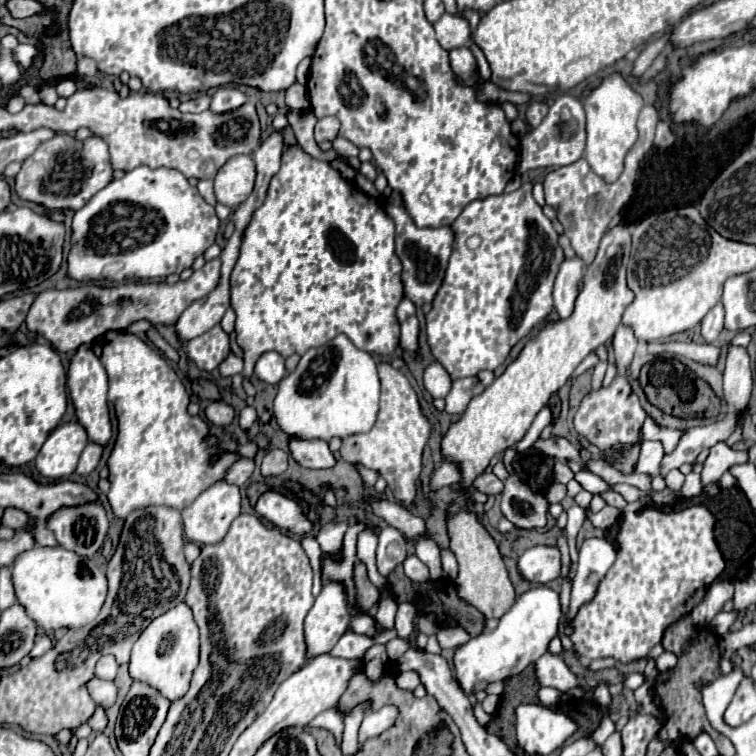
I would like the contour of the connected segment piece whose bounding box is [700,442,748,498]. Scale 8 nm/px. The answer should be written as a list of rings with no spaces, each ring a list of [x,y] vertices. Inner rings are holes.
[[[718,442],[710,448],[710,454],[704,462],[704,468],[700,472],[702,478],[702,492],[710,498],[714,498],[720,492],[720,476],[730,470],[736,464],[748,462],[746,452],[738,452],[730,448],[726,442]]]

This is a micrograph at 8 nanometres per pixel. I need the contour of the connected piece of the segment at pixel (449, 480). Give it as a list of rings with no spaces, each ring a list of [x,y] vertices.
[[[444,462],[440,468],[436,468],[436,472],[430,478],[430,492],[436,492],[444,486],[452,486],[454,482],[458,482],[458,478],[460,478],[458,466],[452,462]]]

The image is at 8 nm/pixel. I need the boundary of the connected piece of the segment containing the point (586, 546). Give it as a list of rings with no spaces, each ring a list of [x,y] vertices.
[[[590,538],[582,544],[580,548],[580,558],[578,558],[578,568],[574,576],[574,586],[572,586],[572,600],[570,608],[566,614],[564,622],[564,634],[570,636],[572,632],[572,620],[582,604],[588,604],[594,598],[594,592],[598,590],[598,584],[602,576],[610,570],[610,566],[616,560],[616,550],[614,546],[604,540],[604,538]]]

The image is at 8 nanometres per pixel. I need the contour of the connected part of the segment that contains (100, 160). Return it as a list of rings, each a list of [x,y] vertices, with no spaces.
[[[56,134],[52,140],[42,142],[36,152],[24,160],[22,170],[14,180],[14,192],[18,198],[42,204],[46,208],[80,210],[110,180],[112,166],[108,144],[100,136],[90,136],[84,142],[78,142],[74,136]]]

